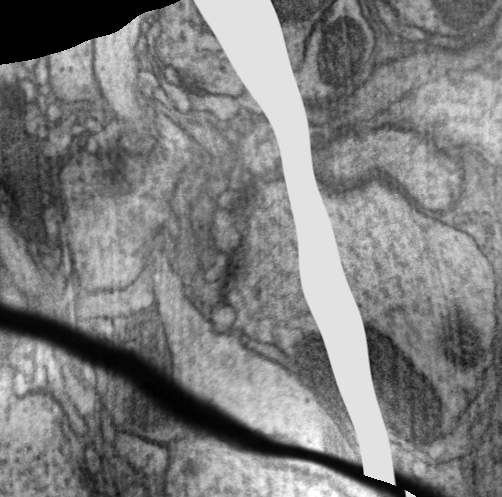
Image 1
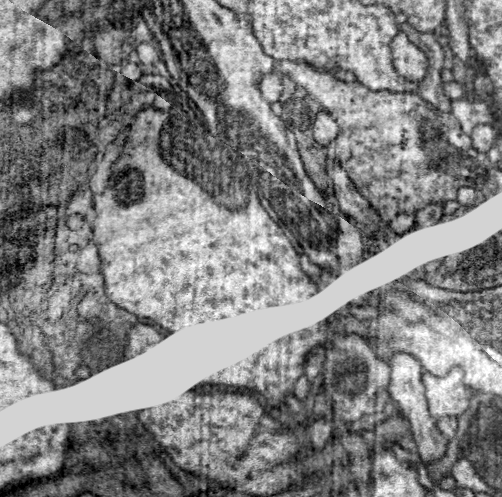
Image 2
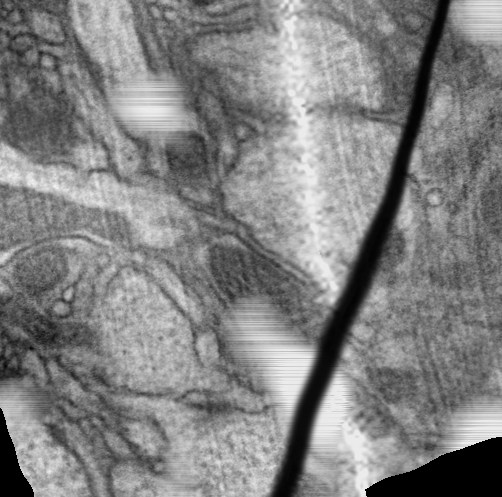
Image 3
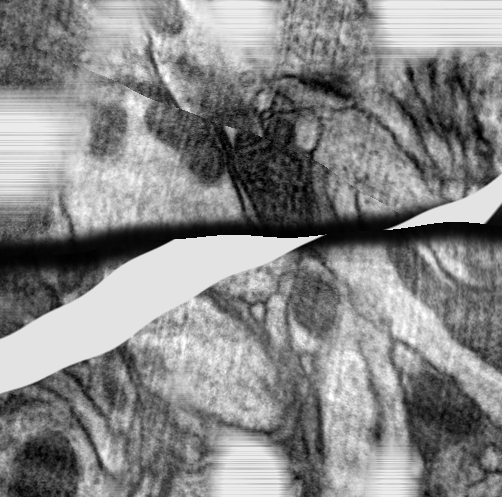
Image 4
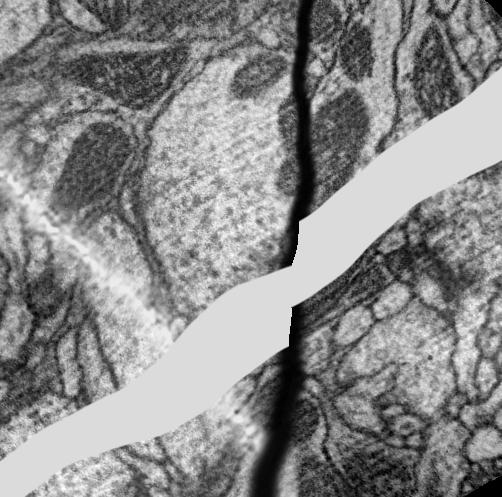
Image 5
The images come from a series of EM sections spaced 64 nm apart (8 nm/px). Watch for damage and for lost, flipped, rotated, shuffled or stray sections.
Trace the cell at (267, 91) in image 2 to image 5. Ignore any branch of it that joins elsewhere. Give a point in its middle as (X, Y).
(393, 241)

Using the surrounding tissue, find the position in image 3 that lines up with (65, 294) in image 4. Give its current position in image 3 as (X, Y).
(393, 30)

